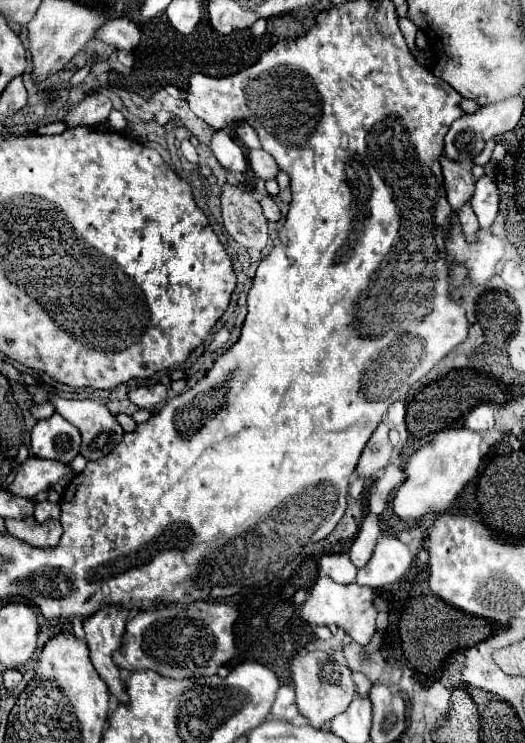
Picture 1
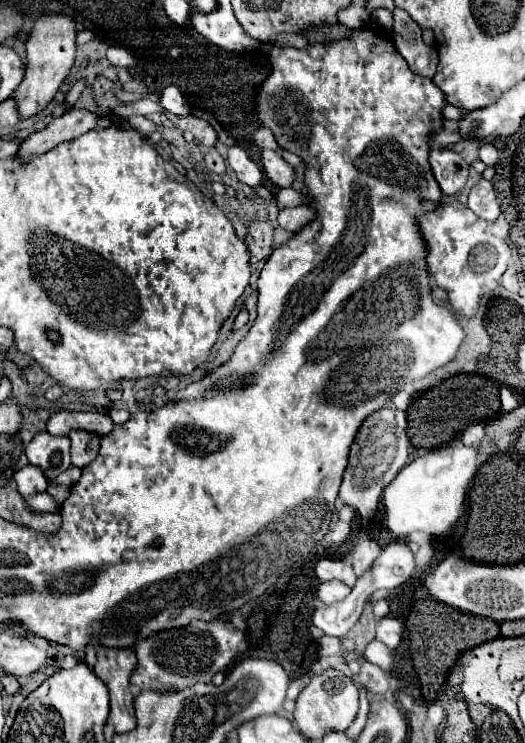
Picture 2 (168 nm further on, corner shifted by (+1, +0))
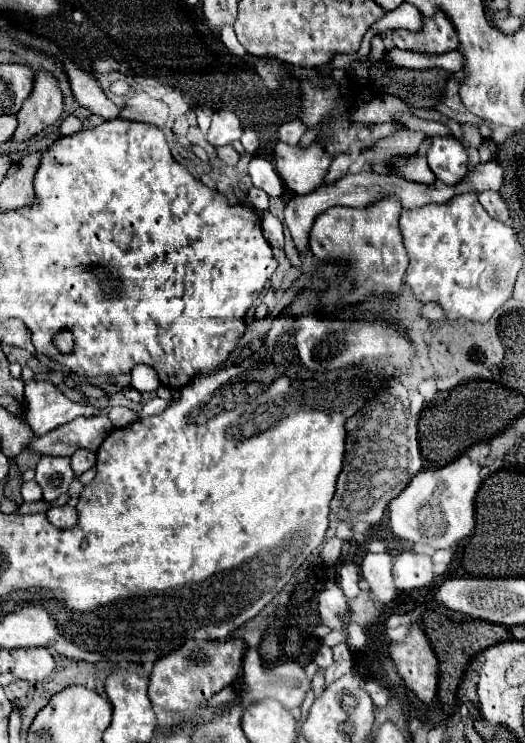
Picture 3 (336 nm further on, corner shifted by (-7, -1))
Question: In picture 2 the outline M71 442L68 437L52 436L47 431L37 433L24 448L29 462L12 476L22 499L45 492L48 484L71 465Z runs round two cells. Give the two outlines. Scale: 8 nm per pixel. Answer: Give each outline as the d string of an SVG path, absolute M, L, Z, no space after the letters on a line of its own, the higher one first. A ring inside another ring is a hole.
M41 431L27 444L24 452L27 462L40 468L48 483L54 483L56 477L71 465L70 445L68 437Z
M30 463L18 468L12 478L17 484L17 490L22 499L34 497L38 493L45 492L49 484L44 472Z

